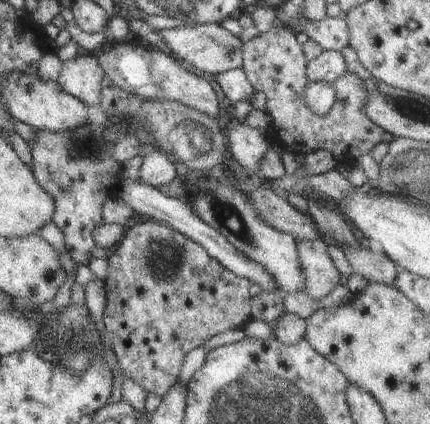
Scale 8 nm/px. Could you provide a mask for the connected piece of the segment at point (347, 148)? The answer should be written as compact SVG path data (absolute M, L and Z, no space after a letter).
M276 26L266 33L259 33L248 43L242 42L244 75L254 91L262 92L266 96L267 110L273 118L271 126L279 142L283 142L287 150L307 155L322 148L329 150L337 163L354 163L359 156L370 154L384 135L384 130L376 126L362 110L366 103L363 80L350 71L337 77L332 84L334 105L325 116L319 116L309 108L305 100L306 88L310 82L306 75L308 60L303 55L301 45L295 39L295 34Z

